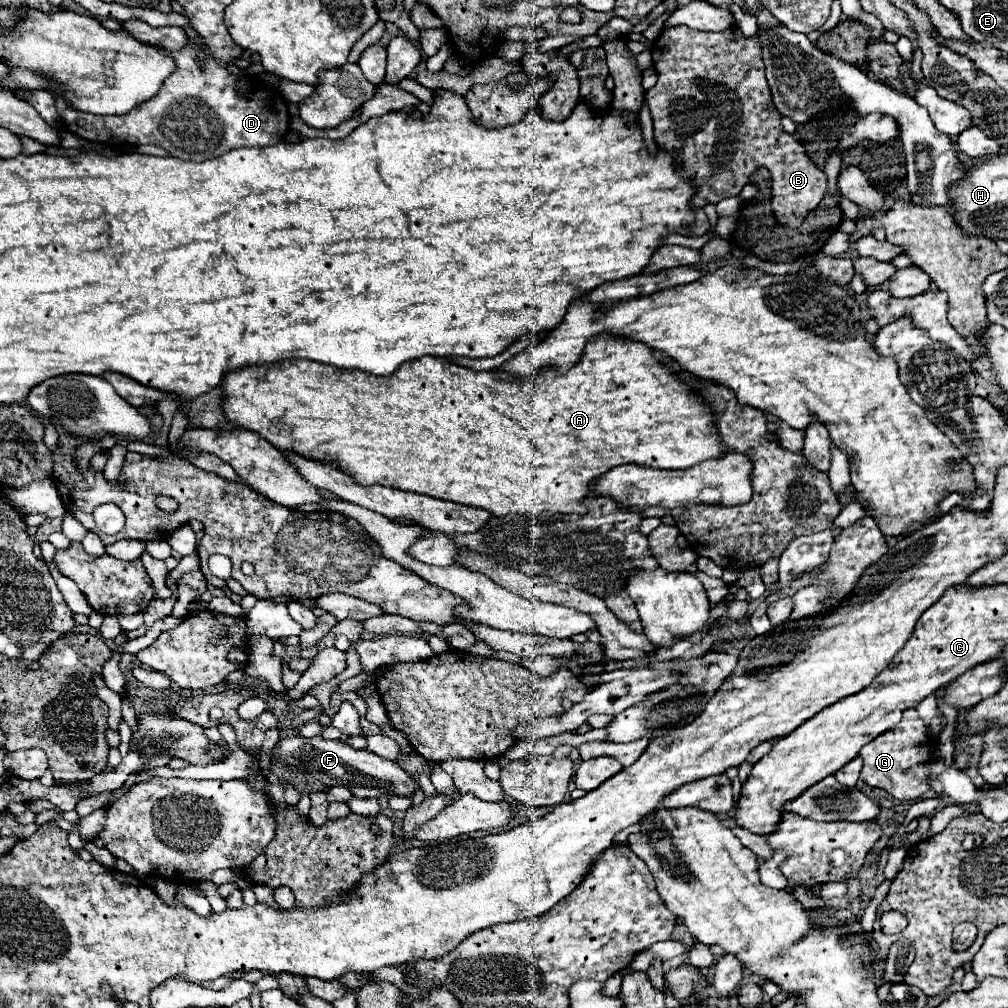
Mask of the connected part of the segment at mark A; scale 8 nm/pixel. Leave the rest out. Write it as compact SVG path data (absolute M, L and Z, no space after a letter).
M608 332L592 336L586 342L586 348L582 352L582 358L566 372L560 372L558 368L540 368L540 372L534 378L516 378L508 376L504 370L484 370L476 372L466 366L458 366L450 360L436 360L432 356L412 360L404 364L404 368L398 368L392 376L368 376L368 372L358 372L358 370L340 370L332 368L320 362L312 360L302 360L302 358L292 358L292 360L282 360L282 362L272 362L272 364L254 364L254 366L244 366L238 370L230 370L224 374L224 380L220 384L224 396L222 396L222 410L224 416L240 428L254 430L262 434L270 444L284 452L294 452L300 456L306 456L308 460L318 460L330 466L340 468L346 472L356 484L362 486L390 486L406 492L418 492L426 494L432 498L442 498L474 508L488 510L490 514L496 516L506 516L506 514L524 514L524 516L538 516L540 512L550 510L552 513L559 514L585 514L587 508L584 498L588 496L588 484L604 474L606 470L618 466L618 464L644 464L652 468L664 468L664 470L684 470L688 466L694 466L702 460L708 458L720 458L726 454L726 450L720 446L720 438L714 428L712 412L708 410L706 404L698 402L694 396L692 388L688 388L676 374L672 374L664 364L658 362L654 352L632 338L624 336L614 336Z

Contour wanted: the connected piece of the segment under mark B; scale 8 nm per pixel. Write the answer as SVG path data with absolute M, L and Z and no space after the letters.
M676 26L676 28L668 28L664 30L652 44L652 58L654 58L654 70L658 72L658 82L654 84L654 88L646 90L646 102L648 102L648 108L650 108L650 114L652 114L652 120L654 120L654 140L658 144L658 148L662 148L664 152L668 152L672 158L674 158L674 166L676 166L676 172L680 174L686 174L688 180L694 180L694 184L702 184L702 198L698 200L698 196L692 198L692 210L700 210L702 206L706 206L708 202L710 204L716 204L720 202L722 198L728 198L728 196L738 196L742 186L748 182L748 176L752 176L760 166L766 166L772 174L773 189L771 196L771 205L773 214L776 214L778 222L780 224L786 224L788 228L798 228L804 220L804 216L814 210L820 200L824 198L826 194L826 174L812 162L812 158L808 156L808 152L804 150L802 142L796 142L796 138L792 134L786 134L782 130L782 124L780 124L780 112L776 112L774 104L772 104L772 96L770 96L770 88L768 88L768 82L764 78L764 62L762 62L762 56L760 56L760 44L756 40L756 36L752 38L744 38L742 32L738 28L728 28L720 34L710 34L710 32L700 32L700 30L692 30L692 28L686 28L686 26Z

